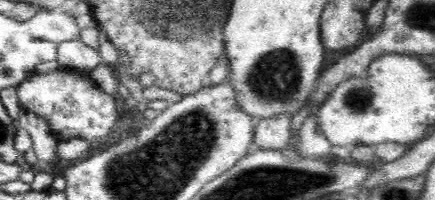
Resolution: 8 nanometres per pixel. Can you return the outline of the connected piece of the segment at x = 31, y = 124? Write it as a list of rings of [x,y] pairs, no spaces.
[[[22,109],[16,121],[17,127],[22,127],[30,134],[32,138],[32,147],[41,162],[50,162],[55,167],[61,167],[61,160],[58,158],[56,151],[57,146],[53,143],[54,135],[50,124],[46,119],[38,117],[36,113]]]

